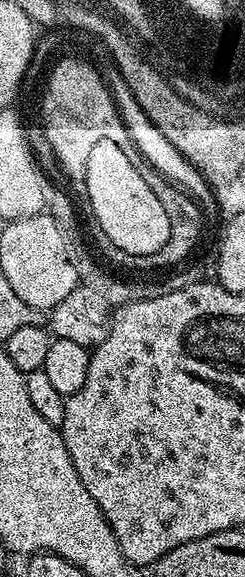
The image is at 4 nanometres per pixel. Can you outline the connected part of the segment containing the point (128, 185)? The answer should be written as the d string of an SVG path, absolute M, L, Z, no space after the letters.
M97 140L92 143L87 163L87 200L101 231L115 248L127 256L150 258L169 242L171 216L165 214L157 194L151 188L151 180L139 173L136 161L112 140Z

